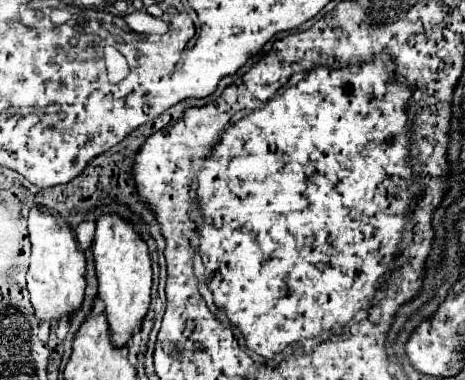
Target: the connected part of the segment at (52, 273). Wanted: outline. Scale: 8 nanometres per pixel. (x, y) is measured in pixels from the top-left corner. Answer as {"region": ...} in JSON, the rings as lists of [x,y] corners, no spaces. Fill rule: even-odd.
{"region":[[[41,205],[29,209],[29,237],[31,237],[31,265],[27,271],[27,289],[31,293],[31,305],[39,321],[55,323],[63,315],[71,315],[79,309],[85,293],[85,253],[81,251],[69,223],[53,211]]]}

